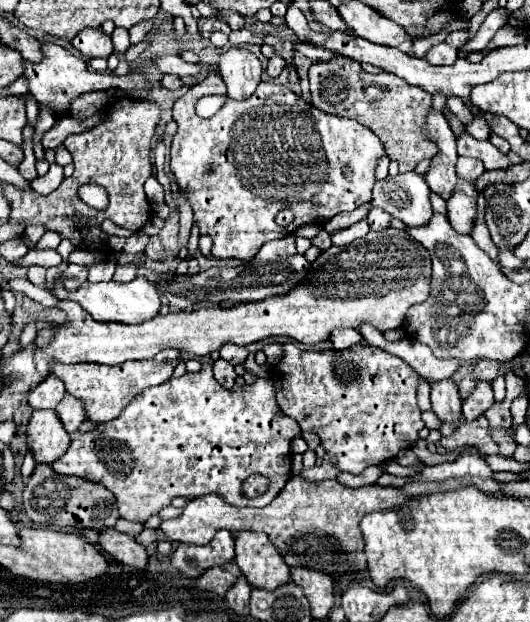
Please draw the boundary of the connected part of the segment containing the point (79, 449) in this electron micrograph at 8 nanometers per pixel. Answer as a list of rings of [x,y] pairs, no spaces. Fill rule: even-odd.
[[[204,364],[196,374],[186,372],[184,376],[170,378],[160,386],[146,388],[124,408],[124,412],[116,420],[98,424],[94,430],[84,432],[76,440],[72,440],[68,452],[56,464],[52,464],[52,468],[56,470],[56,474],[80,476],[84,480],[104,484],[116,496],[120,516],[124,520],[140,524],[158,514],[176,496],[192,500],[204,494],[220,494],[224,502],[236,508],[264,508],[278,496],[278,492],[292,476],[290,440],[294,436],[300,436],[300,426],[290,416],[278,410],[274,384],[270,378],[258,378],[252,386],[246,384],[240,390],[236,388],[238,386],[234,386],[232,390],[222,388],[212,374],[212,364]],[[250,474],[264,474],[270,478],[270,488],[264,496],[252,500],[242,496],[242,482]]]

